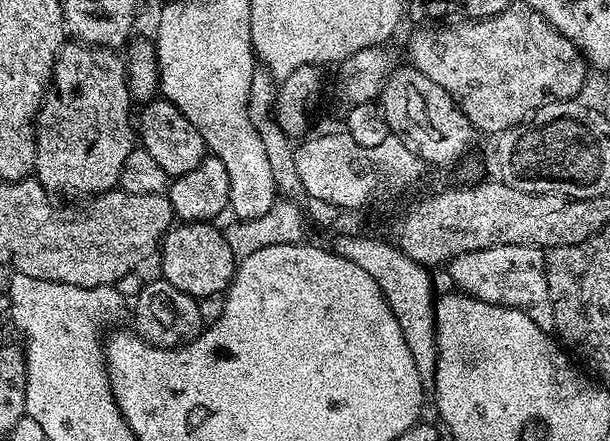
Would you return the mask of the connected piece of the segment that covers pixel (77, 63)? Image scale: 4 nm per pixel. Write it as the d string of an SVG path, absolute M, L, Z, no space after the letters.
M79 42L65 43L56 53L48 91L34 121L34 178L49 194L91 198L119 185L122 162L137 147L138 136L134 131L128 69L125 61L116 56L113 49Z

